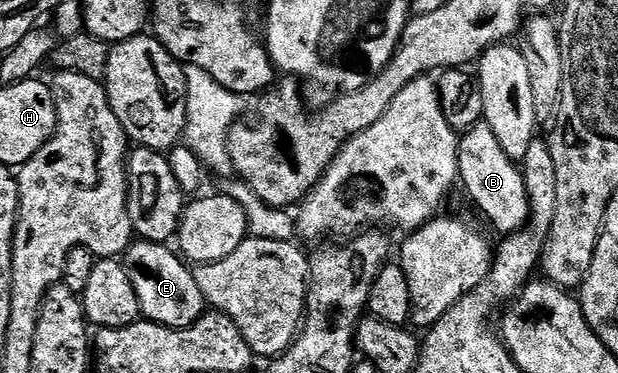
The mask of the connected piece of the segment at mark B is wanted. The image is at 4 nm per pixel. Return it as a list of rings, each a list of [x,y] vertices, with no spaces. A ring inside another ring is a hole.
[[[479,123],[458,139],[459,184],[465,187],[473,204],[489,219],[489,224],[500,234],[510,234],[524,229],[529,221],[529,200],[522,169],[499,146],[495,130],[487,123]]]

